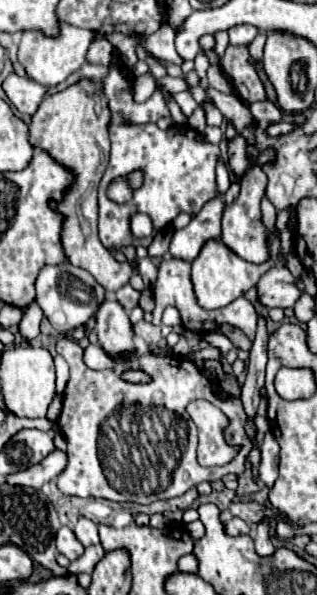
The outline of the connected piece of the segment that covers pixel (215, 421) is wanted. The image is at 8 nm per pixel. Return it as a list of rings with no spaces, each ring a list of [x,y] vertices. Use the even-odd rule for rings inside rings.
[[[205,399],[189,403],[187,413],[191,415],[199,429],[199,449],[197,449],[199,465],[215,467],[231,463],[241,447],[229,445],[225,441],[225,429],[229,427],[227,415],[217,405]]]

